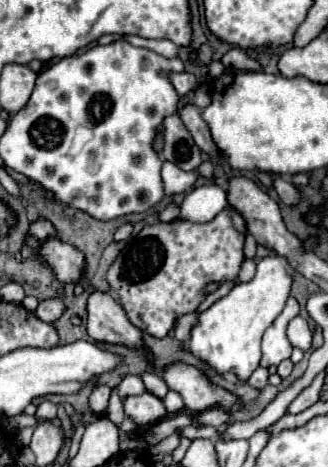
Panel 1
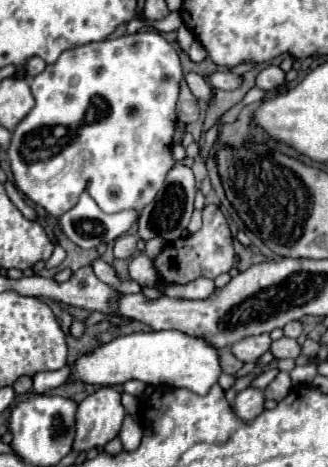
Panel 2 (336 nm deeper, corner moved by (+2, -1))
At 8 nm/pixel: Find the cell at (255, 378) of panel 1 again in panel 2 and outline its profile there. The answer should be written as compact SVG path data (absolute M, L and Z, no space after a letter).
M227 349L225 353L219 353L219 365L221 365L223 373L229 373L229 375L235 375L235 373L243 367L243 363L237 361L237 359L231 355L229 349Z

